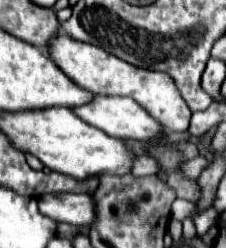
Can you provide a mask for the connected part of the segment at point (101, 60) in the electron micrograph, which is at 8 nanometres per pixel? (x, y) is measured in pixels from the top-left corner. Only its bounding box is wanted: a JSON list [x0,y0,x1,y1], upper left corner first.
[49,32,193,132]

